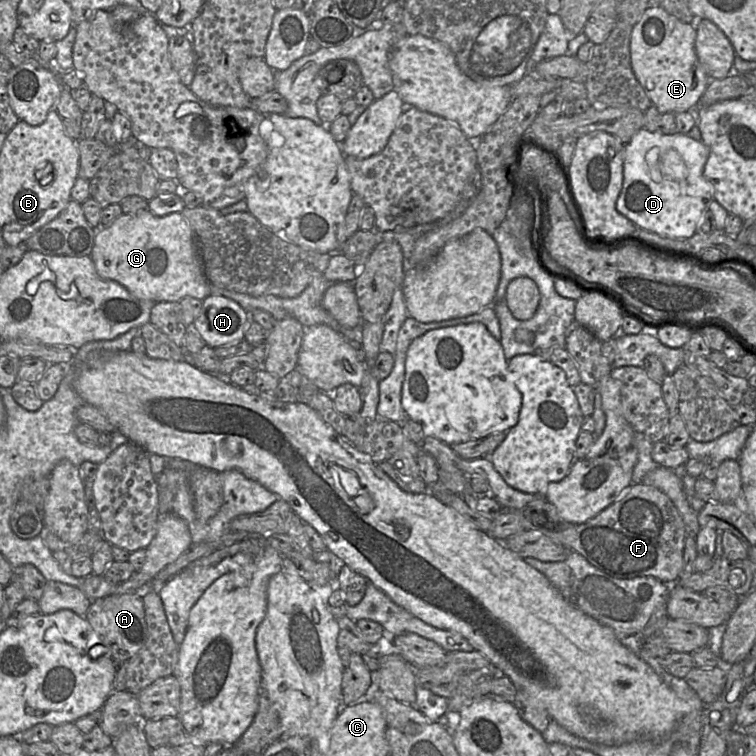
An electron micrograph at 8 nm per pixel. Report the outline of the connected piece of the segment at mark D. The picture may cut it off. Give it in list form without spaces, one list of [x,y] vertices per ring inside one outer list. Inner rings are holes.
[[[646,128],[638,130],[624,146],[623,184],[616,202],[616,209],[637,227],[654,232],[662,237],[677,239],[689,238],[697,232],[697,227],[713,200],[711,184],[703,175],[709,156],[709,148],[701,141],[687,134],[661,134]],[[652,147],[661,150],[661,156],[670,149],[676,150],[687,167],[687,177],[669,180],[665,177],[656,182],[650,175],[646,154]]]

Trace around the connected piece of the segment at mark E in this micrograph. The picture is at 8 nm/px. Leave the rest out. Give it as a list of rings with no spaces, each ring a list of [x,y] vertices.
[[[658,4],[648,7],[633,27],[630,41],[631,67],[652,105],[661,113],[677,114],[694,110],[710,81],[715,80],[708,77],[698,61],[695,51],[696,35],[695,24],[681,22]]]

